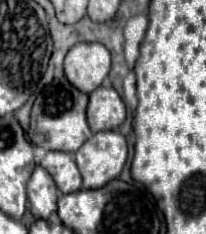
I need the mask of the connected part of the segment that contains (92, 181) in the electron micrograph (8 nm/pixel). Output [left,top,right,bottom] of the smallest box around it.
[75,130,127,188]

